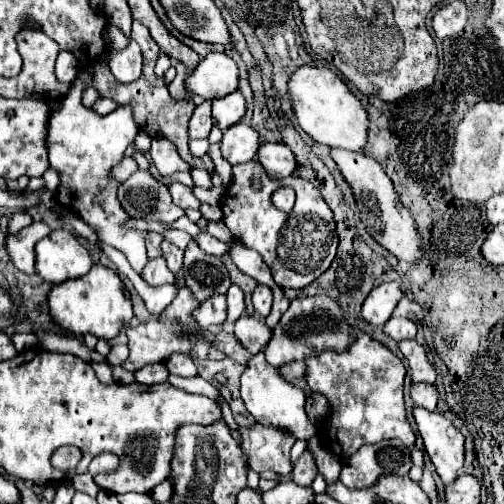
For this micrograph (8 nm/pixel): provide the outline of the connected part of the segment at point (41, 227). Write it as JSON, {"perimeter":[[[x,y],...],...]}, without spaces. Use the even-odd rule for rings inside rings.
{"perimeter":[[[38,221],[38,223],[32,223],[32,225],[24,227],[20,233],[6,239],[6,249],[10,253],[10,259],[22,273],[26,273],[26,275],[36,273],[36,269],[34,269],[34,245],[36,245],[36,241],[44,239],[50,231],[52,229],[44,221]]]}

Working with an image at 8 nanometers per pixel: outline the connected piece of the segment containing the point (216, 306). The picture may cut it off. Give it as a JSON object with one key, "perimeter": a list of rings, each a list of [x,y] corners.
{"perimeter":[[[224,295],[210,297],[194,311],[194,317],[196,317],[200,329],[204,329],[204,331],[212,325],[222,325],[226,319],[226,297]]]}

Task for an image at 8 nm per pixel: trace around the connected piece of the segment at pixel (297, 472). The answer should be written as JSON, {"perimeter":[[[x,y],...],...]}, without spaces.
{"perimeter":[[[306,449],[300,459],[294,463],[294,469],[292,469],[292,481],[296,485],[302,485],[302,487],[310,487],[314,477],[318,475],[318,467],[314,463],[314,457],[312,453]]]}

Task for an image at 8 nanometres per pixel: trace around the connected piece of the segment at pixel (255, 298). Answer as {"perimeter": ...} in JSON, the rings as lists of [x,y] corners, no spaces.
{"perimeter":[[[258,285],[252,295],[252,303],[254,303],[254,309],[258,315],[268,317],[268,311],[272,307],[272,291],[266,285]]]}

